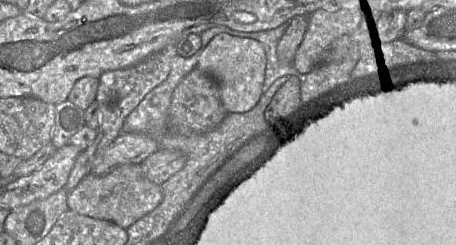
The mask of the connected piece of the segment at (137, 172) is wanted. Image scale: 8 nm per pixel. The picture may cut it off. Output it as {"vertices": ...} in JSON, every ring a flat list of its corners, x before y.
{"vertices":[[141,163,127,164,103,175,88,174,68,192,68,208,78,214,110,221,127,229,155,209,162,201,162,197,161,185,146,177]]}

